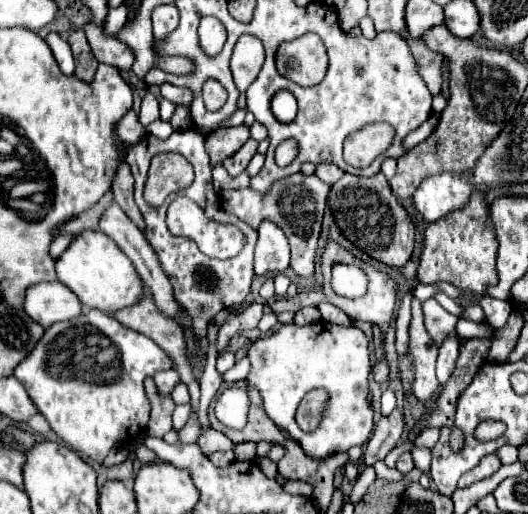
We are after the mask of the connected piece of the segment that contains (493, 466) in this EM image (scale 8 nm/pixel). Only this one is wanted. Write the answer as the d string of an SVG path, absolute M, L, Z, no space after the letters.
M490 454L490 456L486 456L486 458L482 458L480 464L478 464L474 470L466 472L466 474L460 478L458 488L466 488L466 486L470 486L470 484L474 484L474 482L478 482L478 480L484 480L484 478L492 476L500 466L502 466L502 464L500 464L500 460L496 458L496 454Z

